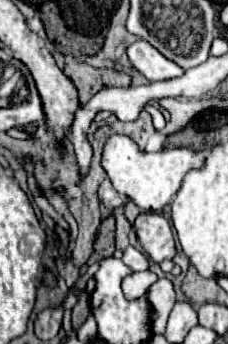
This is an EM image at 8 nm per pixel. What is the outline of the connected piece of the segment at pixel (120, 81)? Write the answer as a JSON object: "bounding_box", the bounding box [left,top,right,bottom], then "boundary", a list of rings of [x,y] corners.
{"bounding_box":[64,61,130,103],"boundary":[[[68,61],[64,67],[64,75],[76,85],[80,103],[88,103],[96,91],[102,91],[104,87],[128,87],[130,77],[126,73],[114,71],[114,69],[94,69],[86,63]]]}

